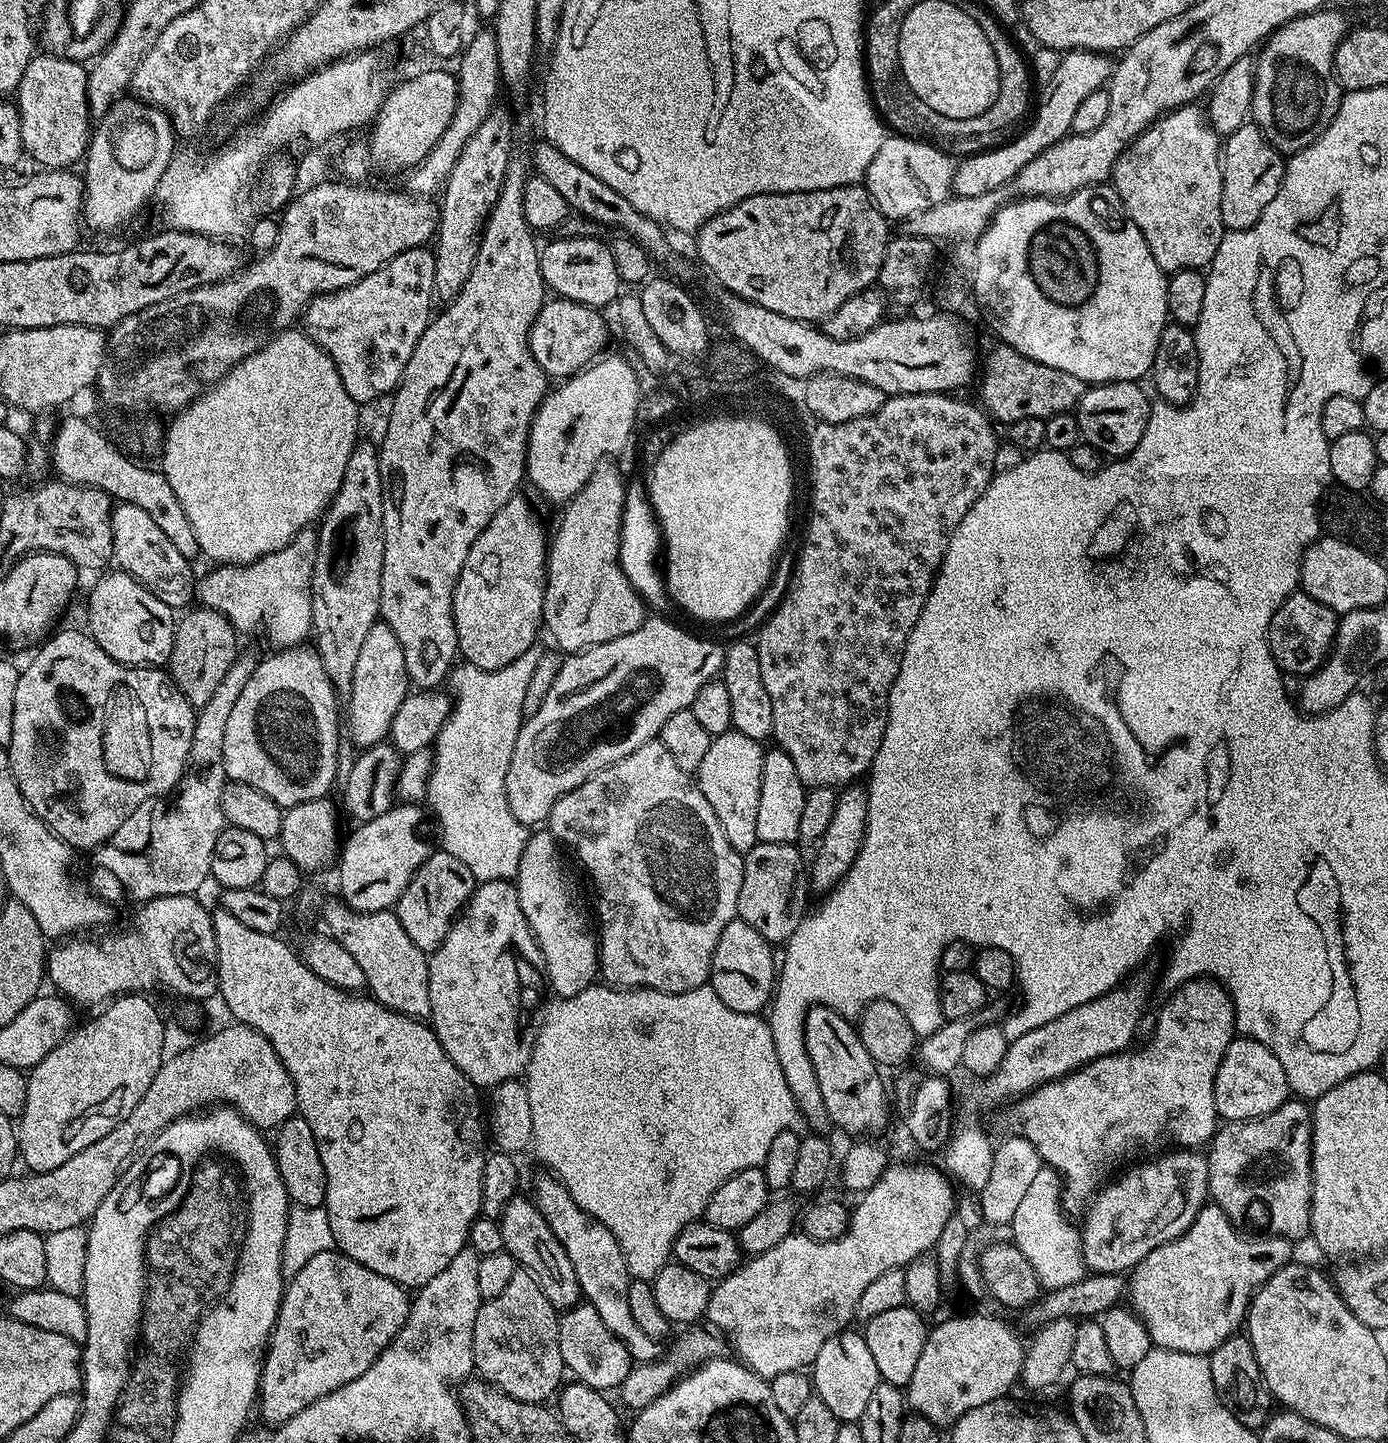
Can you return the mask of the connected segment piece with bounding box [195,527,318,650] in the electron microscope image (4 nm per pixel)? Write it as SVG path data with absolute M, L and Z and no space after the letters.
M311 527L303 528L282 550L266 554L249 564L221 564L199 577L195 599L203 607L213 608L231 622L237 633L260 631L276 650L303 645L312 632L312 575L316 561L317 533Z

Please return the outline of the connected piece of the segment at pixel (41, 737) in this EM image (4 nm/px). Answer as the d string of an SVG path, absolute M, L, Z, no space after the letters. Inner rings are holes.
M87 631L60 632L49 635L35 649L36 657L25 667L18 678L18 690L14 690L14 730L12 741L6 745L12 777L18 782L22 796L26 798L31 810L61 841L73 849L89 848L94 850L117 832L118 826L126 820L124 807L127 798L124 796L124 784L112 780L112 774L106 769L102 738L104 737L104 710L108 699L106 690L117 682L126 682L130 687L140 685L140 697L143 697L145 714L151 721L153 741L162 748L172 746L172 758L179 769L188 767L190 742L194 734L192 721L196 719L197 709L193 708L185 696L181 695L180 687L156 666L132 667L120 664L106 654L92 639ZM148 683L160 684L160 688L150 688ZM48 736L56 736L52 744L56 750L48 754L44 744Z

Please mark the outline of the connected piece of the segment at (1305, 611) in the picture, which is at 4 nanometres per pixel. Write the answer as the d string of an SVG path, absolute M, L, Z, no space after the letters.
M1297 590L1287 596L1268 627L1268 645L1281 673L1306 677L1317 672L1332 650L1337 623L1337 613L1331 612L1326 606L1307 596L1303 590Z

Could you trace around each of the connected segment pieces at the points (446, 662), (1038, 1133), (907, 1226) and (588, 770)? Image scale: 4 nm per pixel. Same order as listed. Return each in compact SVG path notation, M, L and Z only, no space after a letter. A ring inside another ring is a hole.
M513 158L506 166L506 178L502 190L498 194L498 202L494 202L492 213L480 233L480 249L478 258L474 258L474 270L458 290L455 298L443 305L444 312L437 311L428 321L422 338L414 346L414 354L410 354L410 362L406 362L404 376L397 384L391 397L392 409L388 412L388 425L384 428L384 437L378 440L380 454L380 473L382 474L382 490L384 491L384 553L382 554L382 590L380 591L380 620L398 634L398 642L402 642L402 658L406 658L406 674L409 681L417 689L435 689L452 671L458 660L458 634L454 626L452 599L456 583L460 577L462 566L466 562L466 554L470 554L470 546L474 546L474 538L486 530L490 518L511 496L517 495L516 488L526 480L528 467L528 435L532 429L532 420L540 403L550 391L550 378L534 362L534 354L530 354L528 339L534 326L534 318L542 310L546 302L546 285L540 269L540 248L534 237L534 229L528 225L522 210L524 187L530 175L530 164L527 159Z
M1212 978L1188 980L1175 989L1171 995L1172 997L1165 1002L1164 1009L1161 1010L1160 1017L1156 1020L1156 1029L1152 1032L1152 1041L1141 1052L1125 1050L1116 1053L1115 1056L1103 1056L1086 1066L1082 1066L1078 1071L1069 1074L1069 1076L1064 1076L1061 1080L1051 1080L1049 1084L1043 1084L1040 1088L1029 1092L1027 1096L1022 1096L1015 1101L1013 1108L1016 1109L1012 1112L1012 1124L1016 1128L1013 1129L1032 1142L1043 1163L1047 1167L1053 1168L1062 1177L1060 1204L1069 1217L1077 1218L1076 1216L1080 1215L1080 1217L1083 1217L1089 1211L1090 1205L1100 1189L1109 1183L1129 1162L1140 1162L1145 1158L1151 1158L1171 1148L1176 1150L1196 1150L1207 1145L1216 1134L1218 1117L1214 1106L1214 1078L1218 1074L1218 1062L1222 1062L1222 1054L1226 1050L1226 1046L1230 1046L1230 1042L1238 1032L1236 1007L1232 1005L1232 997L1224 989L1223 984Z
M889 1163L878 1182L857 1199L860 1201L856 1209L851 1209L848 1228L841 1236L830 1242L812 1240L803 1234L787 1236L778 1246L766 1250L766 1254L745 1259L736 1271L719 1281L712 1289L706 1320L724 1337L727 1347L737 1352L739 1363L765 1378L807 1369L818 1358L818 1350L845 1331L851 1325L848 1323L853 1323L858 1298L862 1298L870 1282L886 1274L886 1270L904 1268L919 1261L925 1255L923 1252L935 1249L942 1226L957 1211L957 1189L936 1168L928 1164Z
M666 618L654 619L658 620L645 619L644 624L638 626L638 630L634 630L630 634L622 634L622 638L614 638L610 642L602 642L592 648L586 648L582 652L569 655L563 661L553 684L544 696L539 697L537 704L540 705L537 706L536 713L533 716L531 713L521 724L518 742L514 742L514 754L510 754L510 770L506 770L506 802L510 804L510 811L514 814L514 818L518 818L518 822L529 826L543 825L547 821L550 810L554 810L554 802L558 802L558 798L562 798L562 794L570 794L570 790L582 786L582 782L586 782L586 778L598 774L598 770L618 762L618 758L626 758L626 754L634 754L634 750L638 750L638 746L657 739L666 718L670 718L670 714L678 714L691 709L698 690L702 690L704 684L709 680L717 679L723 673L725 654L723 647L719 648L712 640L691 636L686 629L679 628L678 625L671 624L668 620L662 620Z

